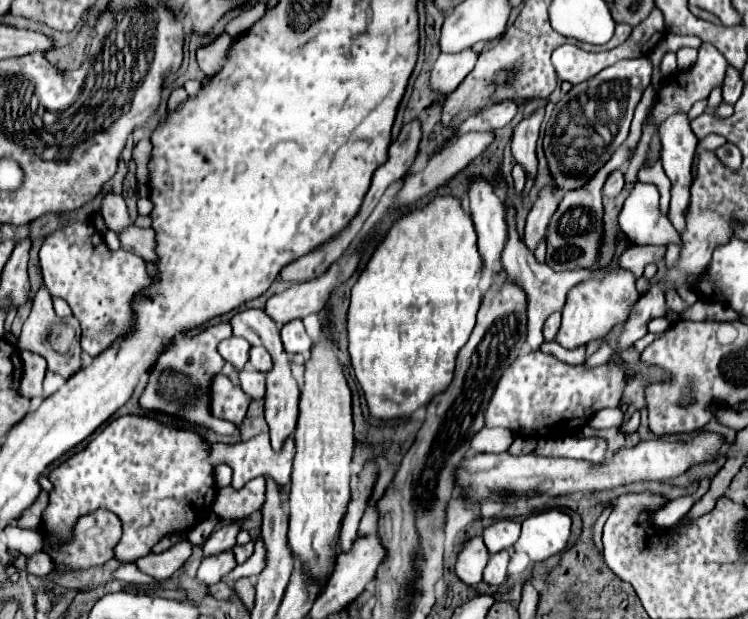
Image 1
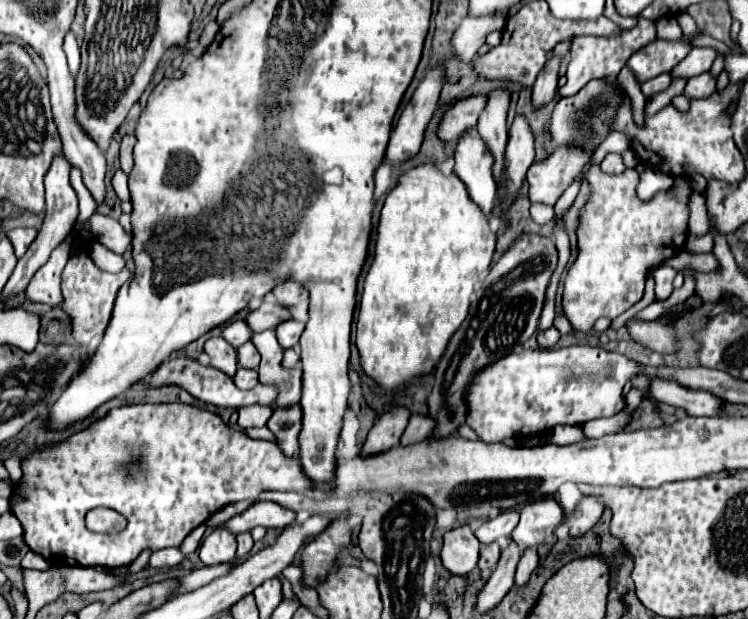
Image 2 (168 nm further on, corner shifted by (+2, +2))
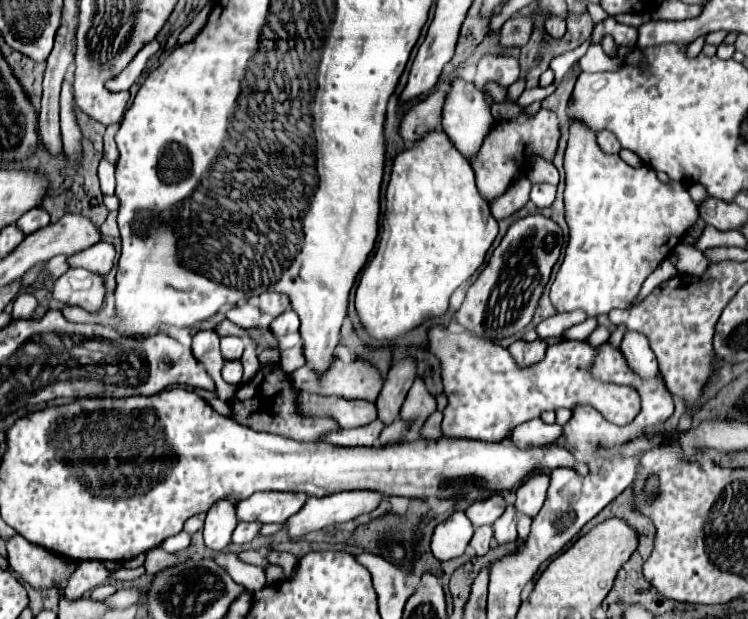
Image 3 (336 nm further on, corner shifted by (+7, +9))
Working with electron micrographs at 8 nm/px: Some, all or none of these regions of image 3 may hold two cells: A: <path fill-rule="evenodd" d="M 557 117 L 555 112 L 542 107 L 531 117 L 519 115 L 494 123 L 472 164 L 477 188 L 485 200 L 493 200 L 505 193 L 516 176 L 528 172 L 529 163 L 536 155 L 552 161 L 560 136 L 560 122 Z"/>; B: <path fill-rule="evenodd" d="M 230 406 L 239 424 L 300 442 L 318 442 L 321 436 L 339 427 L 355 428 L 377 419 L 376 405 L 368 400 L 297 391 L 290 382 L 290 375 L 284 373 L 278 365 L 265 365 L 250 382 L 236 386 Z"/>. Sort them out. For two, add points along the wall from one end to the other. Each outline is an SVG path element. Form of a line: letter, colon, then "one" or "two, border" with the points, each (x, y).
A: one
B: two, border (298, 391), (294, 397), (294, 407), (299, 414), (329, 417), (340, 426)

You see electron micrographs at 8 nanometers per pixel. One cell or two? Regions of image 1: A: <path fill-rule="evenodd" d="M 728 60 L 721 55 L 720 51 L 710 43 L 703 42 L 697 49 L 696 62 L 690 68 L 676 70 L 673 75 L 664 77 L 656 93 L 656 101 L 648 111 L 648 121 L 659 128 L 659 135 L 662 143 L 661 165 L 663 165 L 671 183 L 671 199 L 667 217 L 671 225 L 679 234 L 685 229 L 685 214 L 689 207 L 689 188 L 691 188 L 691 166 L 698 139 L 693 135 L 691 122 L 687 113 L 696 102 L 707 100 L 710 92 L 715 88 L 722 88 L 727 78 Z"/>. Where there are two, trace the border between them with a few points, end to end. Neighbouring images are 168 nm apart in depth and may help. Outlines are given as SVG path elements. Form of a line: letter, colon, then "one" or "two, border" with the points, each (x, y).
A: two, border (686, 114), (674, 114), (660, 128)

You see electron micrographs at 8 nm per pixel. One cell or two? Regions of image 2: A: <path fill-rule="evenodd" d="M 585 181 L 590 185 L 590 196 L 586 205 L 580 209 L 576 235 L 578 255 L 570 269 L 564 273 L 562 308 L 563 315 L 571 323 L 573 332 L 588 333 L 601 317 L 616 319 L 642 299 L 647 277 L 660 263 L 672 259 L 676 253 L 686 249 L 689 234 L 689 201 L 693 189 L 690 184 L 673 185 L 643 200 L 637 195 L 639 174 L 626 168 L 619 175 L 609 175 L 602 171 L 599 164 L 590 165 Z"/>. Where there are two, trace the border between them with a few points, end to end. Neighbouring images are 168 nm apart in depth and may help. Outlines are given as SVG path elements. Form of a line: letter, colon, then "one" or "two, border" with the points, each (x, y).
A: one

